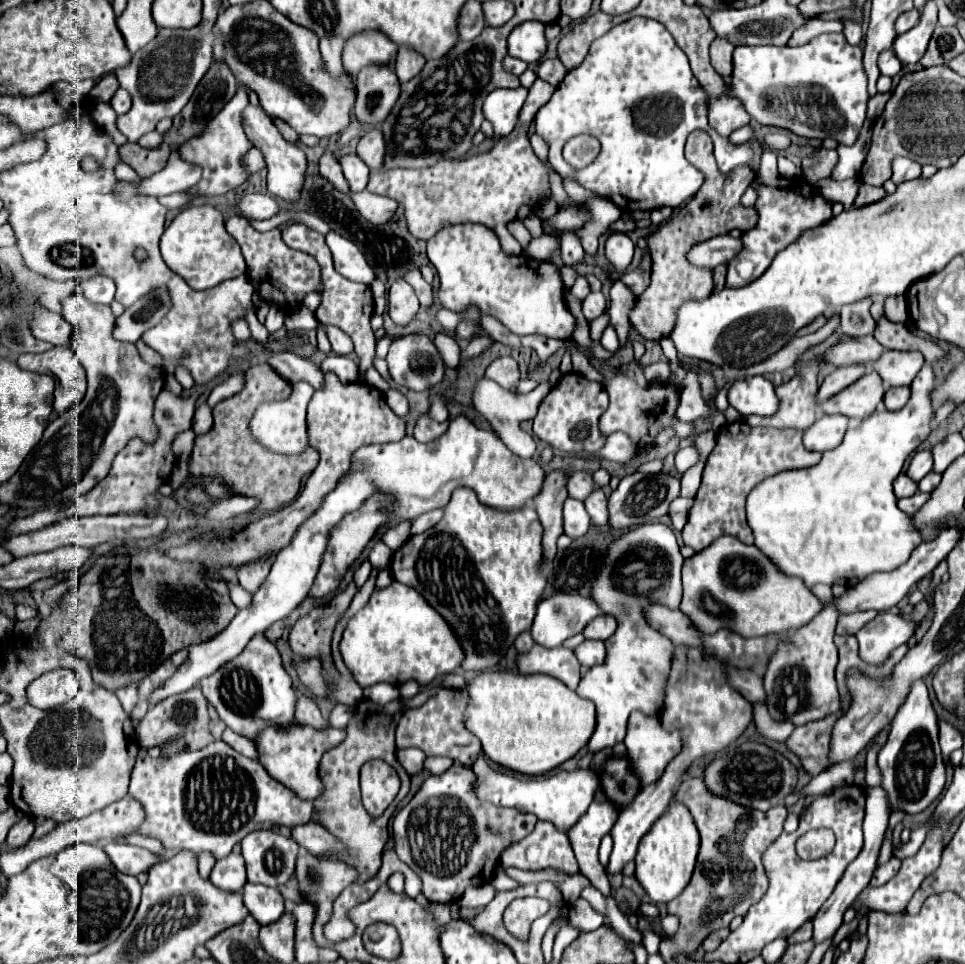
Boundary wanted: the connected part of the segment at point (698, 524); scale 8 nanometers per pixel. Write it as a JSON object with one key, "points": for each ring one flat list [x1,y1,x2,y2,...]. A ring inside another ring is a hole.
{"points":[[744,420,728,424,722,428,712,454,708,456,702,484,696,492,694,506,688,512,688,522,682,530,682,540,686,546,700,552,708,548,720,536,734,536,744,544,754,544,752,528,746,522,744,502,748,492,768,476,784,470,798,470,818,464,820,452,810,452,802,444,800,430,776,430,776,428,752,428]]}

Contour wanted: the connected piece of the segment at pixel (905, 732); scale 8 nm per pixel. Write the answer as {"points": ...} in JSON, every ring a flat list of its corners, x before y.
{"points":[[924,680,914,682,906,702,900,706,892,722,888,742,878,754,878,768,882,774,880,786,888,792,892,812,902,810,908,816,914,816,928,808,944,790,946,766,942,762,938,744,938,718,932,710,932,702]]}

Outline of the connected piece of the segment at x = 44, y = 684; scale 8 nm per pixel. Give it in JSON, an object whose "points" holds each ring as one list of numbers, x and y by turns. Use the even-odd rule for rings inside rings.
{"points":[[52,670,28,688,28,698,32,706,42,710,52,710,70,702,70,670]]}

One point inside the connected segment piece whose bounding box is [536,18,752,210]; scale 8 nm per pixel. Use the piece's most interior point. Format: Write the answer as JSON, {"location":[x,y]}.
{"location":[635,92]}

